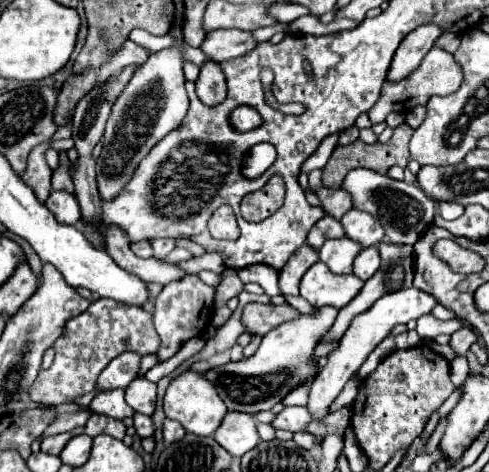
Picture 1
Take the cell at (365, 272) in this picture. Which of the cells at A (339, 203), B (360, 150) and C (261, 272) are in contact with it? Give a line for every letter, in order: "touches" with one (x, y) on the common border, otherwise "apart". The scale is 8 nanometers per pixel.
A: apart
B: apart
C: apart

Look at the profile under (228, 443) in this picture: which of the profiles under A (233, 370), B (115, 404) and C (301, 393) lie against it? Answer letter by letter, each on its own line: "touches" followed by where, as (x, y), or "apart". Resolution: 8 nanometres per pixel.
A: touches (241, 411)
B: apart
C: apart

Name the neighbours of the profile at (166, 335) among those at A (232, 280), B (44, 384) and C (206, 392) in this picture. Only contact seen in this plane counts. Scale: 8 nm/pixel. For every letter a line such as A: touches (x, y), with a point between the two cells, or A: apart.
A: touches (214, 296)
B: touches (156, 333)
C: apart

